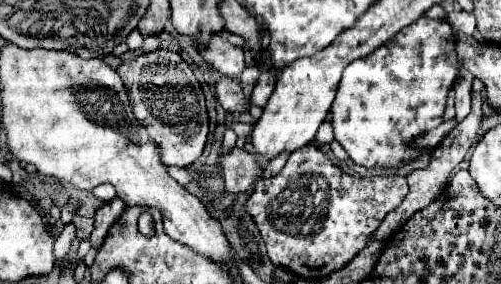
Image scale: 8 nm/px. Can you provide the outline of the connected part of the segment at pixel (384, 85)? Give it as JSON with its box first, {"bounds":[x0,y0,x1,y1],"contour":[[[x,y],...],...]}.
{"bounds":[331,20,459,168],"contour":[[[417,20],[367,58],[347,66],[331,108],[335,140],[359,166],[401,168],[409,164],[421,154],[409,144],[443,122],[447,92],[457,72],[459,60],[449,22]]]}

